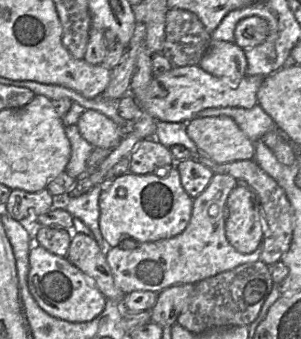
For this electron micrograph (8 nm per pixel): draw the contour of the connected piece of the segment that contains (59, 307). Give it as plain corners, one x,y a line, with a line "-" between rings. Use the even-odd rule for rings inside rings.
34,243
29,255
28,285
38,305
51,316
69,322
88,322
103,312
107,298
94,280
65,256
51,253

